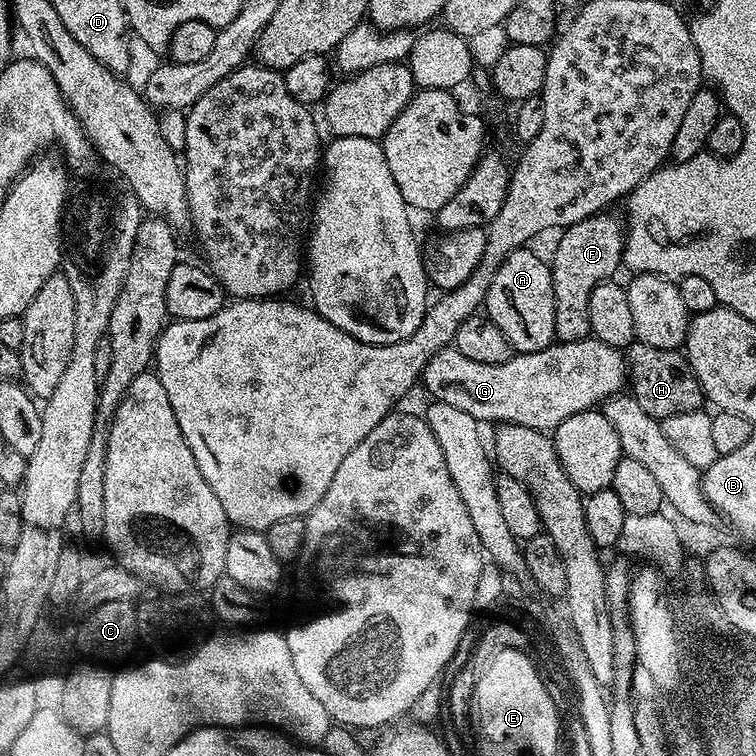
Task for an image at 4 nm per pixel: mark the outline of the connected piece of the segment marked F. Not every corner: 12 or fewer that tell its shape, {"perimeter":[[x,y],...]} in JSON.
{"perimeter":[[587,216],[550,255],[556,340],[590,333],[590,290],[621,271],[625,221]]}

